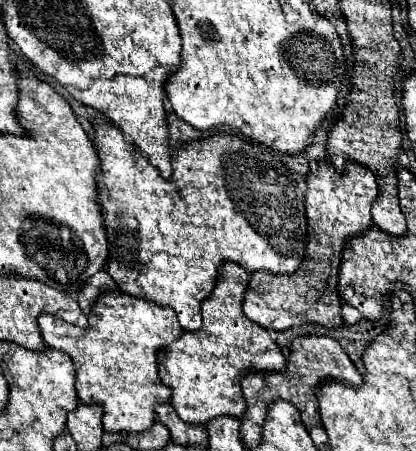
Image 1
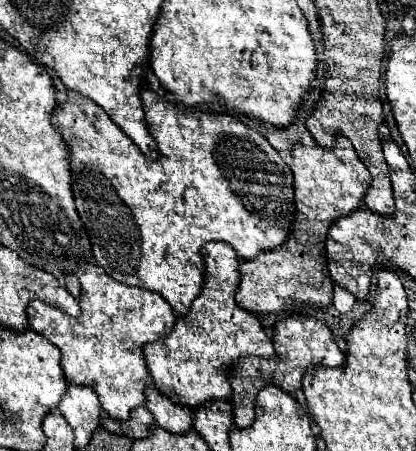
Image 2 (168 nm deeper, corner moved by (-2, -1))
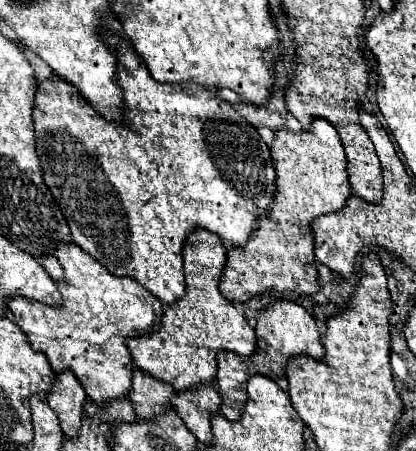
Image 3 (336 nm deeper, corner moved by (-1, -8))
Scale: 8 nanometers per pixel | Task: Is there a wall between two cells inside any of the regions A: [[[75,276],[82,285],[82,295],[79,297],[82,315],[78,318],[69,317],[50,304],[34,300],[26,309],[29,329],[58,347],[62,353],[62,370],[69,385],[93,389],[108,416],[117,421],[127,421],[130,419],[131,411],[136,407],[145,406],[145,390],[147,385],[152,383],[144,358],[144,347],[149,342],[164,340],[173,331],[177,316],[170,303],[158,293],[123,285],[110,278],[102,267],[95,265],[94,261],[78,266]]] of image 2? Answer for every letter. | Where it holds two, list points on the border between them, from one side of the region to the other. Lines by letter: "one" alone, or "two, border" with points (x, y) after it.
A: one

